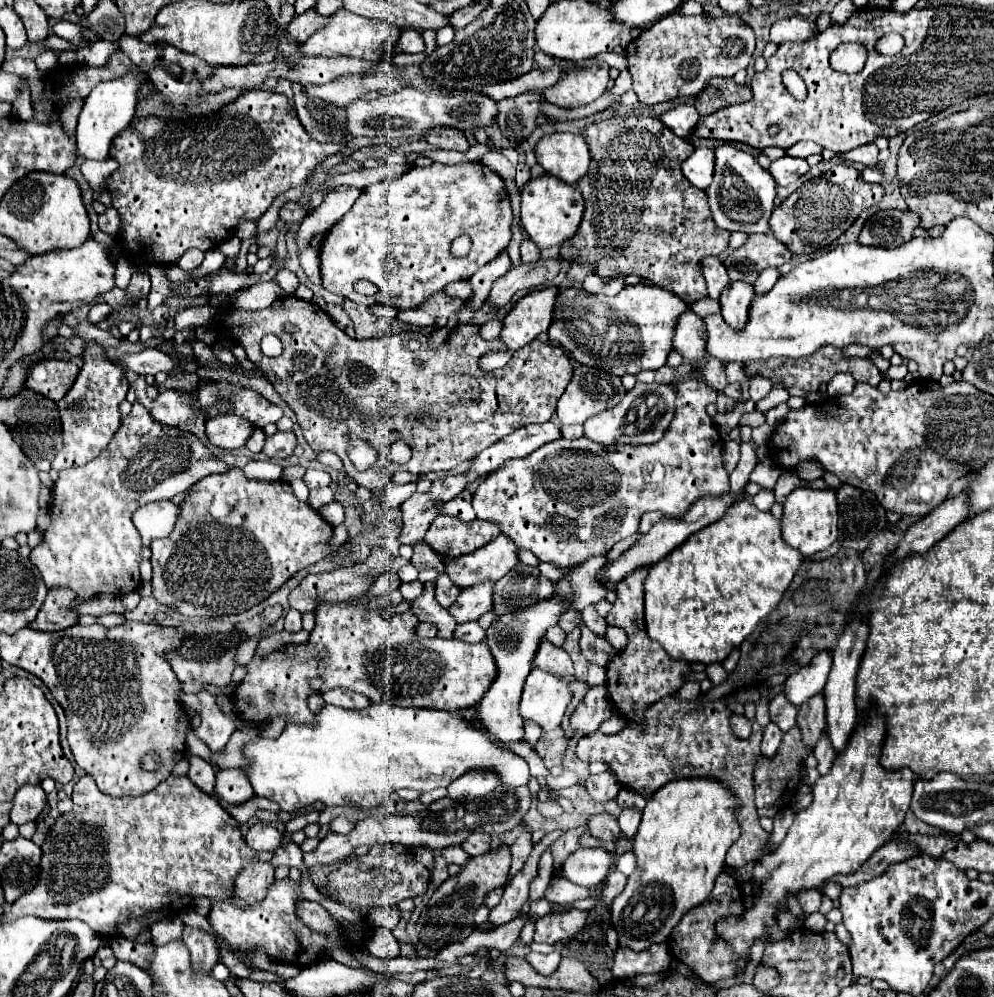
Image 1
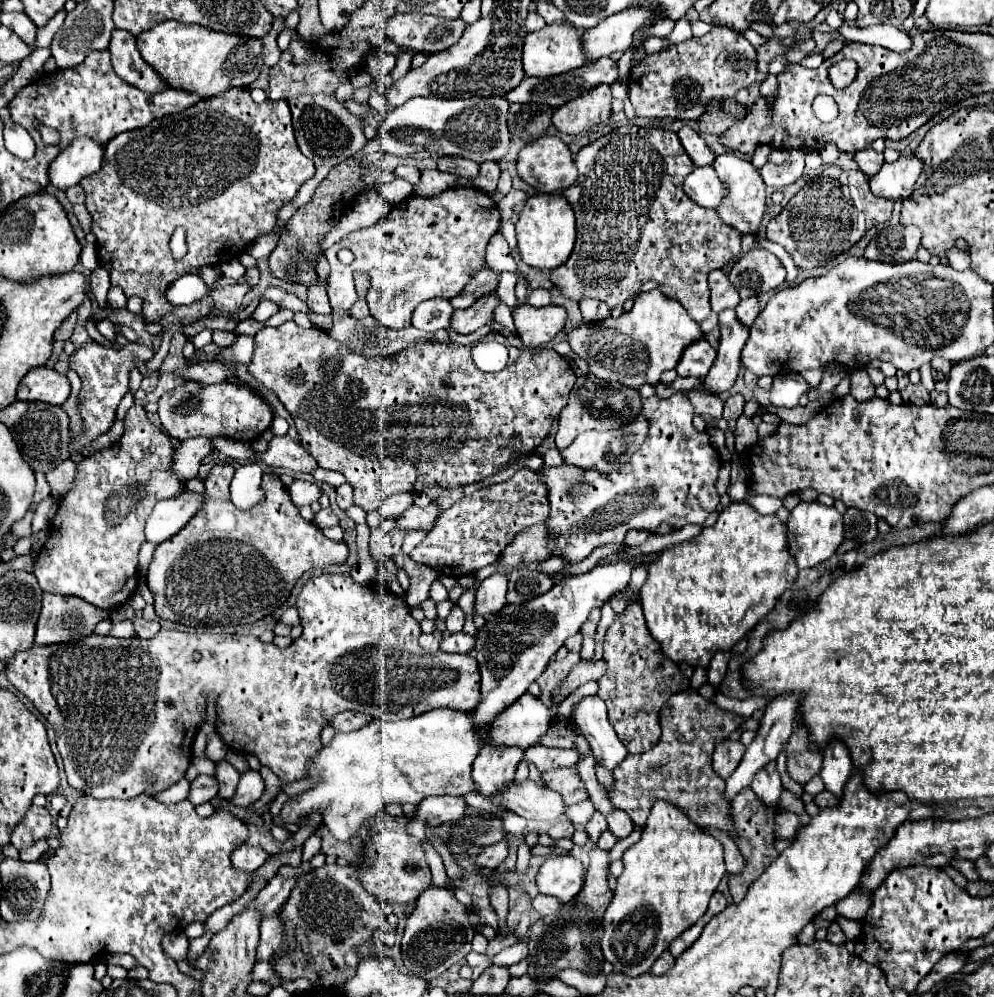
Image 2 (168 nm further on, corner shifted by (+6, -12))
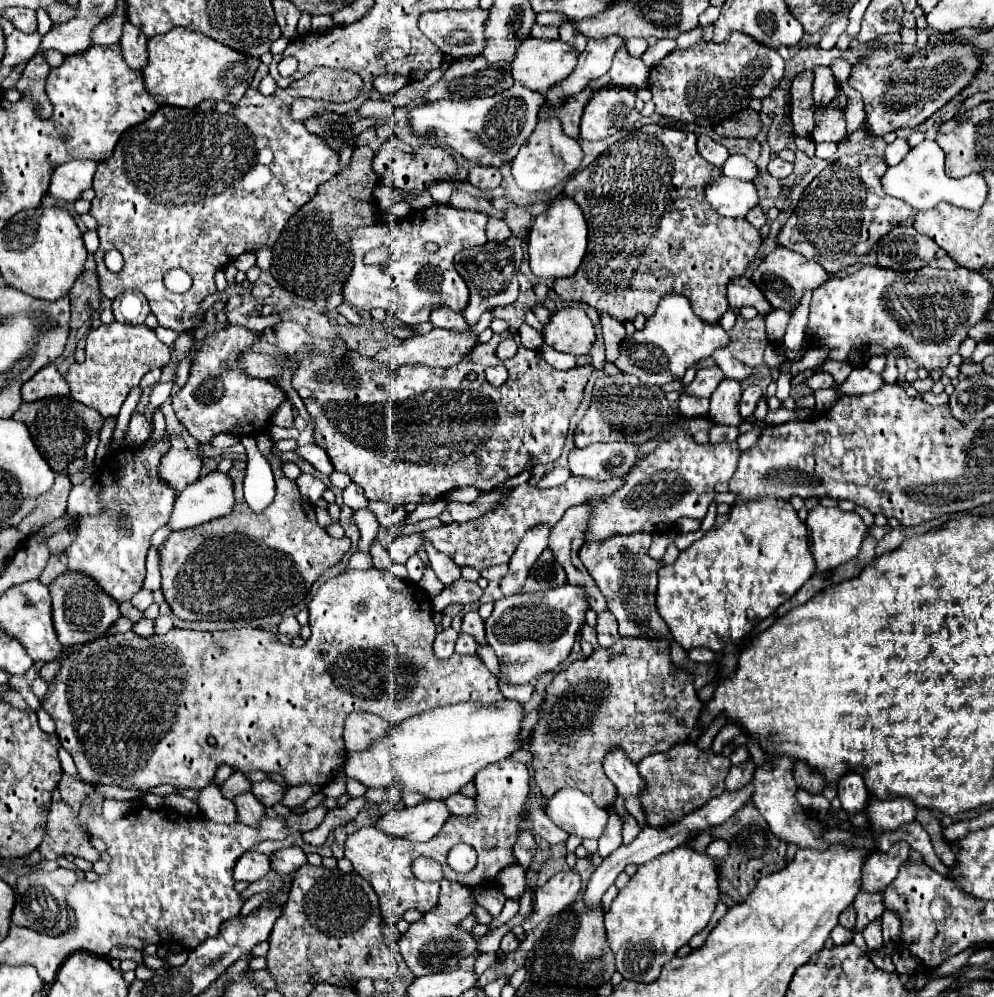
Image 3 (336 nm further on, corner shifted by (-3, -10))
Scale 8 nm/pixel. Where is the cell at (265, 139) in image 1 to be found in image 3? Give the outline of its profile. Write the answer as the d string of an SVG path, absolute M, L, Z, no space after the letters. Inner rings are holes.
M248 87L248 91L244 93L244 97L234 103L234 105L228 105L228 103L220 103L220 101L204 101L200 103L198 107L192 107L192 109L182 109L182 107L170 107L170 105L164 105L160 107L152 117L148 117L144 123L128 129L122 133L116 149L114 149L114 155L108 159L108 161L102 161L98 163L98 169L96 169L96 175L94 175L94 191L96 191L96 197L92 199L92 209L90 209L90 215L98 221L98 235L100 235L100 247L96 251L96 265L98 265L98 277L100 277L100 289L102 293L108 297L108 299L114 299L116 295L124 293L124 291L140 291L148 303L150 303L150 311L158 317L158 323L162 327L168 327L168 329L174 329L178 333L190 333L196 329L196 325L202 321L204 313L200 311L200 303L212 295L216 291L216 283L214 283L214 273L218 269L224 269L228 263L232 263L238 255L246 253L246 251L258 251L262 247L272 247L276 243L276 237L280 237L280 231L284 229L288 217L292 217L292 213L296 213L296 209L300 209L306 201L310 201L318 187L326 181L330 181L336 173L338 173L338 159L340 159L340 153L330 149L330 145L310 133L304 123L300 121L294 121L290 117L290 103L294 101L294 97L288 93L288 89L276 89L272 95L264 97L258 89L252 89ZM110 249L118 249L122 255L124 255L124 267L118 271L118 273L112 273L108 271L108 267L104 265L104 253L110 251ZM174 267L182 267L186 273L190 273L190 277L194 279L194 285L190 287L190 291L186 291L184 295L172 295L164 283L162 283L162 277L168 269L174 269Z

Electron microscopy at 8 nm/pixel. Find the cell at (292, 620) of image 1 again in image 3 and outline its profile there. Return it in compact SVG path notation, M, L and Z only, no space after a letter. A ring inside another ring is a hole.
M286 617L286 619L278 625L278 633L288 635L288 637L298 637L298 633L300 633L300 623L296 621L296 617Z

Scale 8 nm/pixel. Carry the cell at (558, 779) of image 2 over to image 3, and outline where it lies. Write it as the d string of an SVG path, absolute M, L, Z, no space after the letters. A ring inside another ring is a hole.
M640 637L618 639L608 649L598 645L588 659L574 661L566 669L558 671L546 687L544 701L540 705L540 719L530 735L534 781L544 799L550 799L564 787L576 787L592 797L596 805L608 809L618 797L616 787L602 769L602 761L610 749L622 749L634 763L640 763L652 753L664 753L672 749L672 745L682 745L688 739L698 721L700 709L702 703L690 675L672 665L668 653L664 653L664 645L656 645L656 641L640 641Z

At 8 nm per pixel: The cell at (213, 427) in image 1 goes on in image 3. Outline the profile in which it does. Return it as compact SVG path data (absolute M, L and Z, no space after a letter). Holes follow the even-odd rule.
M168 449L168 453L160 459L158 479L172 487L176 493L184 491L190 483L194 483L202 469L202 457L194 449Z

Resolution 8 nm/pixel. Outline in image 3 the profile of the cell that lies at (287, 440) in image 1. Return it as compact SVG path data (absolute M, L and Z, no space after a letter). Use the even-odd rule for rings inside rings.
M312 443L312 445L304 445L304 447L298 447L296 453L298 453L302 459L306 459L316 471L320 471L320 473L324 473L324 475L330 475L330 473L334 471L328 453L326 453L320 445L316 445L316 443Z

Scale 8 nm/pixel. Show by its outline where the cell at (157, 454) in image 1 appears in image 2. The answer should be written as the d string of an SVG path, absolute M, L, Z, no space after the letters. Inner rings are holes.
M133 405L125 415L125 433L121 441L79 461L75 483L61 499L51 521L49 541L43 545L33 567L39 587L45 593L85 599L87 603L105 611L123 605L137 587L137 555L141 543L145 541L143 527L147 515L153 511L155 501L177 497L185 489L185 483L175 475L171 465L173 447L169 437L151 425L141 405Z

